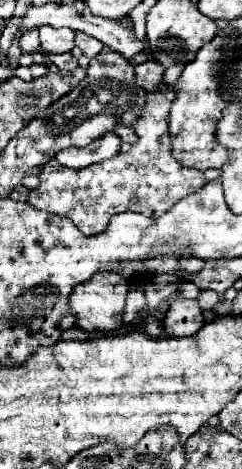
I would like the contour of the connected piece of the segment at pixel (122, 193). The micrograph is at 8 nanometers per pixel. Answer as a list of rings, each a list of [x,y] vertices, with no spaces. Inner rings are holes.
[[[161,86],[161,90],[157,92],[149,92],[147,94],[147,106],[143,108],[143,112],[139,114],[137,122],[133,124],[135,134],[139,136],[139,140],[135,144],[123,144],[119,154],[113,156],[111,160],[103,160],[97,164],[91,164],[87,168],[81,170],[69,170],[65,166],[61,166],[57,160],[49,162],[49,166],[45,166],[45,170],[41,172],[41,184],[29,192],[29,204],[33,204],[39,210],[75,220],[77,228],[91,236],[91,234],[99,234],[105,228],[105,222],[109,222],[109,218],[113,214],[119,212],[139,212],[145,214],[149,218],[159,218],[161,214],[165,214],[167,210],[171,210],[181,198],[197,192],[203,184],[205,184],[205,176],[201,170],[197,168],[185,168],[181,166],[173,156],[171,156],[171,140],[169,140],[169,130],[167,130],[167,120],[169,120],[169,108],[173,102],[175,94],[173,88],[169,86]]]

